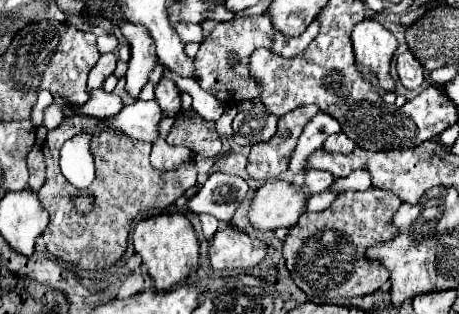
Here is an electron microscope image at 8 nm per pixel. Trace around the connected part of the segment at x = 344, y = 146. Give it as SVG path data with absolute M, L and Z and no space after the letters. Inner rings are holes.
M341 131L341 133L335 133L335 135L331 135L329 139L325 139L325 143L323 143L323 147L325 147L325 151L339 151L339 153L351 153L353 151L353 147L355 147L355 143Z

